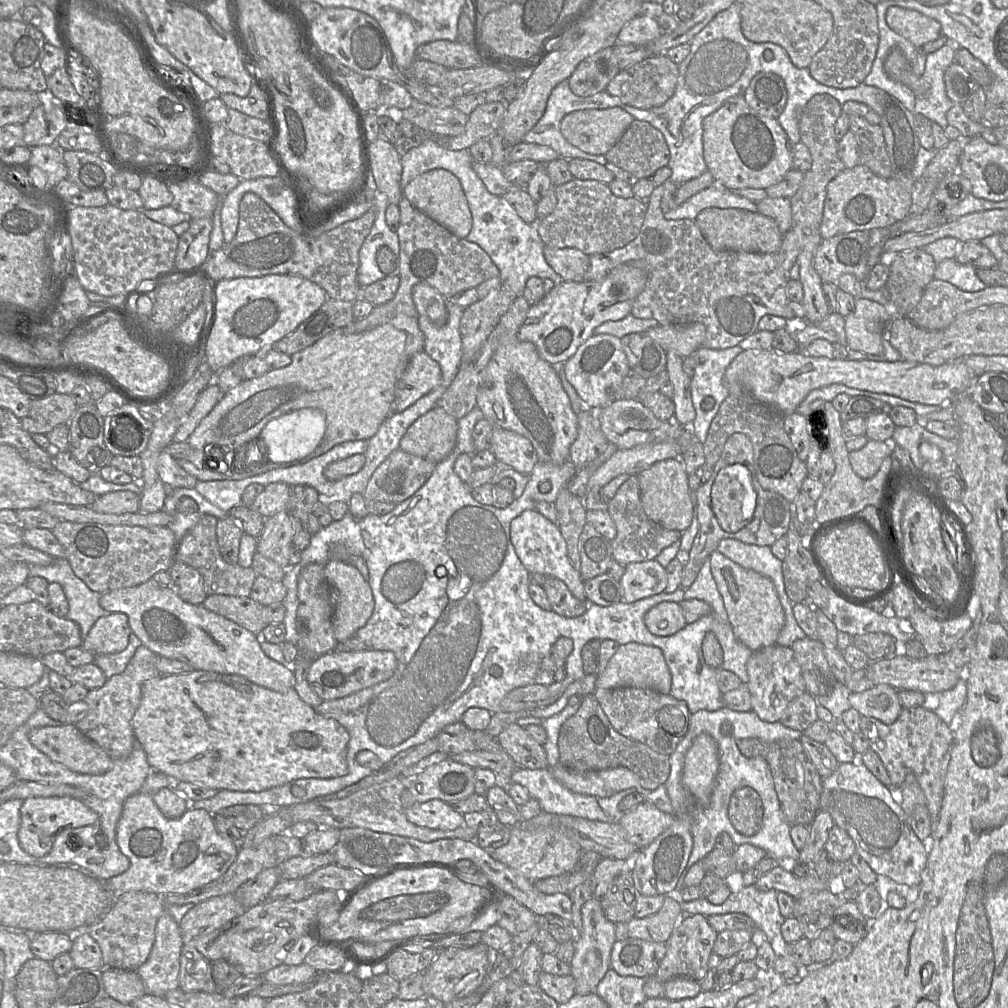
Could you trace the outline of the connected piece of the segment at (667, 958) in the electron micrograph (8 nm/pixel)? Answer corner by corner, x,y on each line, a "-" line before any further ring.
702,914
684,915
665,942
666,953
654,976
661,982
666,982
673,977
690,977
700,981
709,970
708,959
716,938
717,932
710,926
706,916

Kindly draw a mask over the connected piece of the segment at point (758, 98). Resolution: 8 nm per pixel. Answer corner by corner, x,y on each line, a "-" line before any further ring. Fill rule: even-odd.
758,73
742,96
758,114
777,119
786,106
788,94
780,76

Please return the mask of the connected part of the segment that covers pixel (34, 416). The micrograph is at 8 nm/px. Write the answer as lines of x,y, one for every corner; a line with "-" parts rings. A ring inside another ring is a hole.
54,393
39,400
32,400
29,413
21,419
21,424
31,435
45,435
58,425
68,424
77,407
70,394

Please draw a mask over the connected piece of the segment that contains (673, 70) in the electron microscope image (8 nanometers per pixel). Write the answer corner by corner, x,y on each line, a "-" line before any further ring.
666,54
652,55
630,67
620,70
607,84
605,91
618,97
624,104
638,109
652,109
672,97
678,82
678,66

